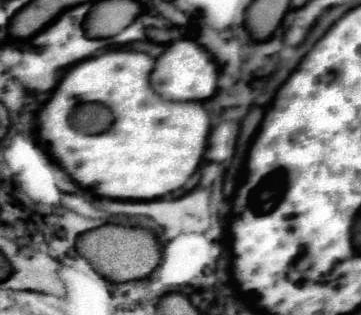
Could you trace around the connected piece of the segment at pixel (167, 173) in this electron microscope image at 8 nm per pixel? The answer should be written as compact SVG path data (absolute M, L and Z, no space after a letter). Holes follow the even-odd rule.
M108 51L98 57L80 61L66 71L62 81L52 91L48 103L36 115L38 135L44 149L80 187L90 189L90 193L98 197L128 199L128 201L160 199L166 193L180 189L188 181L188 177L196 171L204 155L206 139L210 133L208 113L204 111L202 103L192 103L192 101L176 103L176 101L160 99L160 95L156 95L148 83L148 75L152 67L154 67L154 59L138 51ZM70 113L72 113L70 121L78 131L72 129L68 123Z

